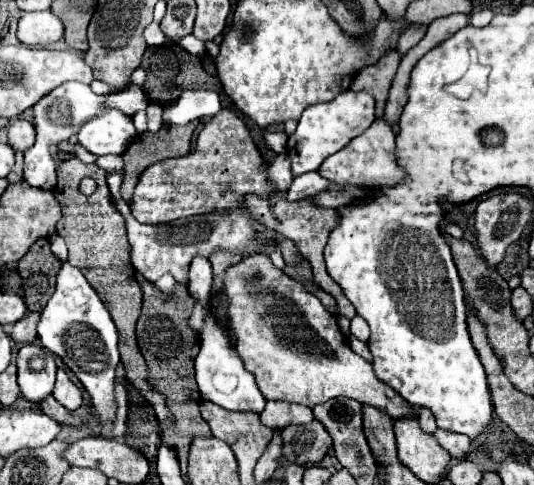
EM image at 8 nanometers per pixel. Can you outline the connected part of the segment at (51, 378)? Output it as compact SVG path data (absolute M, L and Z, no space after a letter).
M24 345L18 351L18 385L22 395L38 403L52 393L56 381L56 363L52 353L40 345Z

